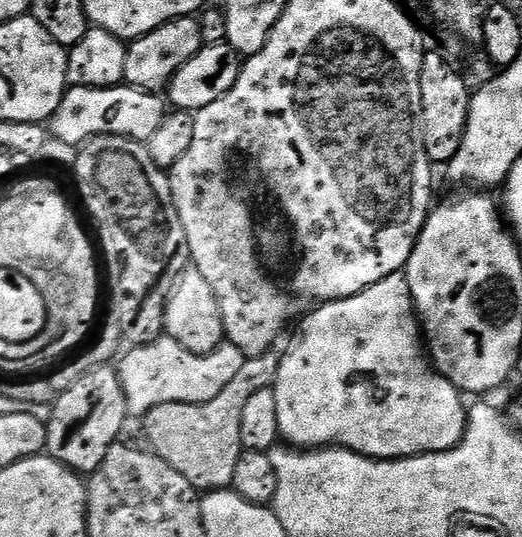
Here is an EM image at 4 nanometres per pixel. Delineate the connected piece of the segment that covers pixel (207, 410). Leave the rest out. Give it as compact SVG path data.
M275 350L262 352L259 356L244 359L241 370L237 370L236 376L229 381L229 386L217 394L217 398L209 398L209 402L165 402L161 406L153 406L145 417L147 423L147 440L150 451L155 452L173 470L179 471L194 488L198 488L200 493L222 492L231 488L233 474L237 471L237 462L245 450L241 442L241 410L249 403L249 397L258 394L259 391L274 385L277 374L279 373L280 353Z

